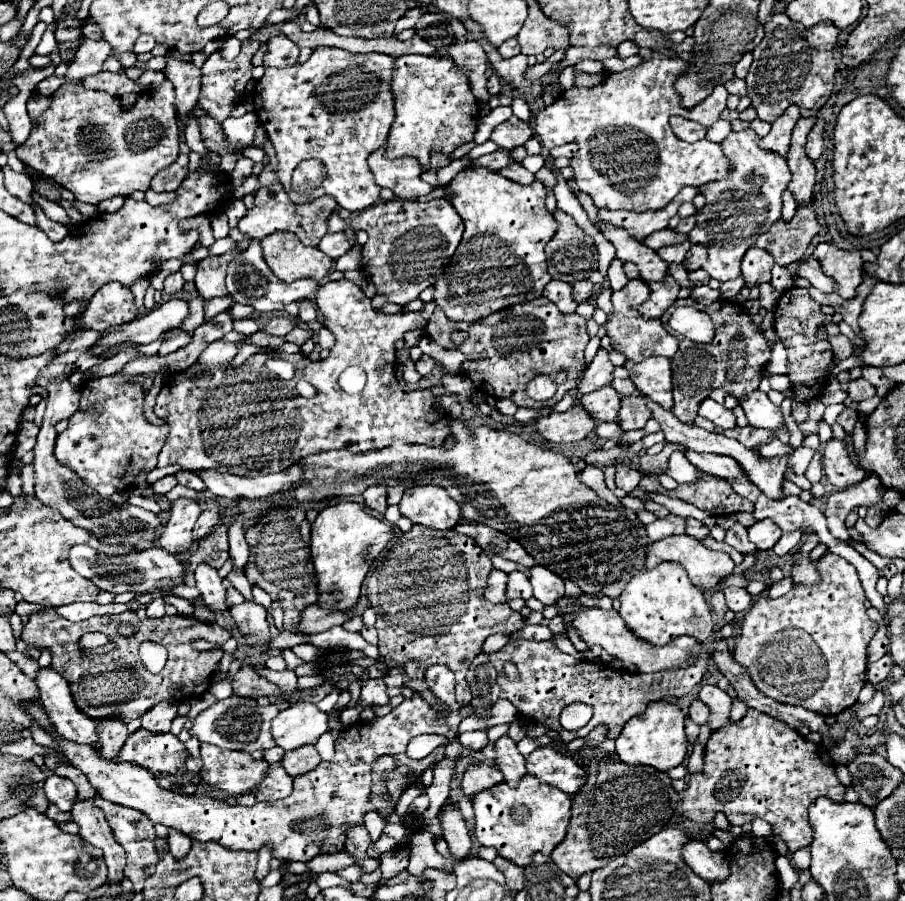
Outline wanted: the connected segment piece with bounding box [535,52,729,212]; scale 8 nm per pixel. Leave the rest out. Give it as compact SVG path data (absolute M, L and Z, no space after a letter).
M663 52L653 54L651 58L643 58L643 62L633 70L623 70L619 74L609 74L601 84L593 88L573 88L565 90L555 104L547 106L537 114L535 120L535 134L541 140L543 146L555 146L555 144L569 144L577 142L579 150L575 158L571 158L571 168L575 174L575 182L581 192L589 194L597 208L607 210L633 210L633 212L645 212L645 210L661 210L665 208L675 194L685 186L703 186L713 180L721 180L727 176L727 162L723 150L719 144L713 144L709 140L699 140L695 144L679 140L671 126L669 116L677 114L687 120L695 120L709 128L715 120L719 120L719 114L725 110L727 90L723 84L717 84L713 88L713 94L697 104L691 110L685 110L681 106L681 98L675 92L675 80L685 72L687 62L681 58L669 58Z

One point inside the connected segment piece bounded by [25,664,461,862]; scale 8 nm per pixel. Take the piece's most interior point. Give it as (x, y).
(336, 793)

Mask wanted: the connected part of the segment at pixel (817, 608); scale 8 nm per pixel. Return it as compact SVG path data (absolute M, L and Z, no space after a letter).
M827 552L821 560L817 560L817 570L821 574L819 584L799 584L777 600L771 600L769 596L759 596L753 602L741 624L741 634L737 638L733 657L743 668L747 668L753 684L765 696L781 704L803 706L821 716L835 716L857 702L857 696L867 682L865 650L879 626L865 612L865 592L855 566L851 566L841 556Z

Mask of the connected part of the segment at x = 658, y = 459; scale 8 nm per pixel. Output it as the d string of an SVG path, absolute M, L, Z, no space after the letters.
M667 444L659 454L655 456L647 456L647 454L641 454L641 464L645 468L645 474L661 474L665 468L667 468L667 460L671 456L671 452L675 450L677 446L675 444Z

